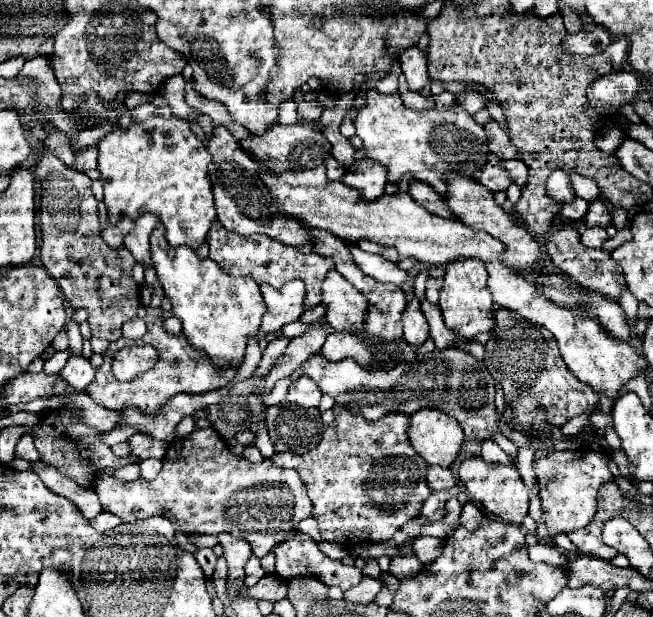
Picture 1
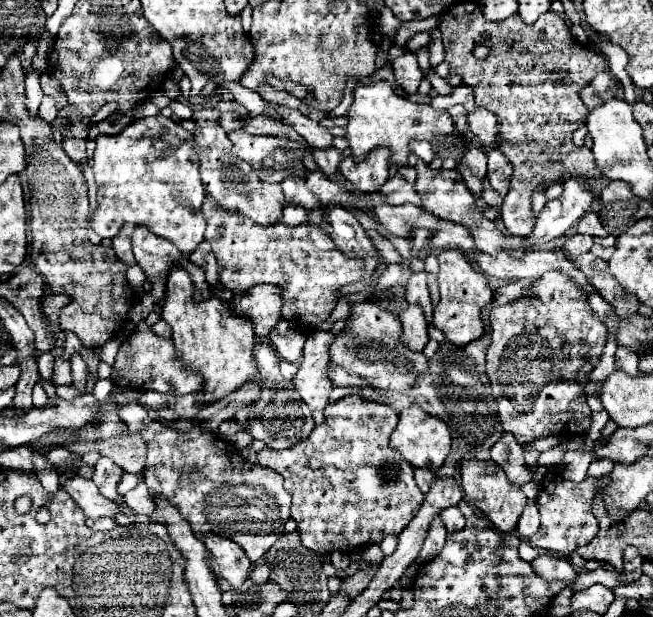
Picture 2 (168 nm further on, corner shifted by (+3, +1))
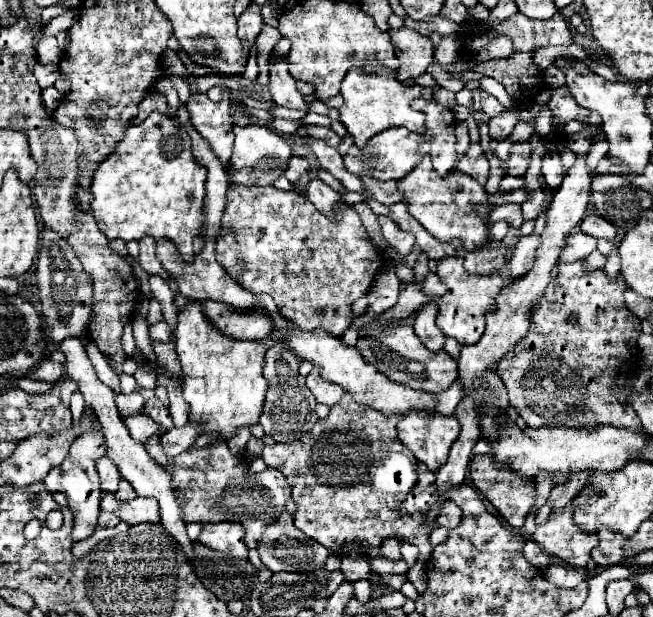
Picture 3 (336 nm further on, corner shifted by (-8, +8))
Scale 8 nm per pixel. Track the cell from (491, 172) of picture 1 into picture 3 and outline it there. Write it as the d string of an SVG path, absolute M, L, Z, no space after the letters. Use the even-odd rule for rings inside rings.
M470 144L470 148L462 156L462 160L458 162L456 170L466 174L466 176L472 176L474 180L478 180L484 186L486 180L488 180L488 158L486 158L482 146Z

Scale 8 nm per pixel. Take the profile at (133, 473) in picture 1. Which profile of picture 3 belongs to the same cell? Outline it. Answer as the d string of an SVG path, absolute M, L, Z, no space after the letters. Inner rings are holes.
M108 456L100 458L100 462L98 462L98 476L100 476L100 484L102 484L104 492L112 492L114 494L118 490L120 472L118 472L116 464Z

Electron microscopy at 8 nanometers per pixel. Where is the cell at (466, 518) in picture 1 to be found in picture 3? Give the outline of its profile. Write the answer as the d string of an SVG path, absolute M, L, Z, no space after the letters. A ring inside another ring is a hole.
M446 500L446 502L442 504L442 508L440 508L440 514L436 516L436 524L450 530L450 528L454 528L456 524L460 524L460 518L462 518L462 510L460 510L454 502Z

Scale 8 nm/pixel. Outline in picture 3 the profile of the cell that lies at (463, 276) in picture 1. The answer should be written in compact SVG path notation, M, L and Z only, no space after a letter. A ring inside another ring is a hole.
M442 258L438 262L438 278L448 292L438 300L438 328L444 336L456 338L460 344L476 344L486 326L486 314L496 310L496 296L504 286L498 272L492 274L468 274L462 266L462 258Z

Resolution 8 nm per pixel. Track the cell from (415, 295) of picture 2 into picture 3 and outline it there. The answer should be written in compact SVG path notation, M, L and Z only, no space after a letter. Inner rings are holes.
M424 252L418 256L418 260L414 264L414 274L416 274L414 276L416 282L422 282L426 278L426 274L428 274L428 256Z

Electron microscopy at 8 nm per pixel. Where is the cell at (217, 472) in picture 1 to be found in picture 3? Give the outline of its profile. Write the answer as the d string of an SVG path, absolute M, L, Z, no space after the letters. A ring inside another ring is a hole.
M150 438L146 450L164 470L168 470L172 478L172 486L178 492L184 522L200 522L200 524L220 522L220 520L240 522L246 532L244 540L248 548L258 546L260 534L268 524L276 522L276 518L286 506L286 500L290 500L292 494L280 470L266 468L260 474L248 474L246 456L230 454L224 442L216 442L212 450L208 450L208 446L200 450L190 448L178 454L176 458L168 458L164 450L160 450L160 438Z

